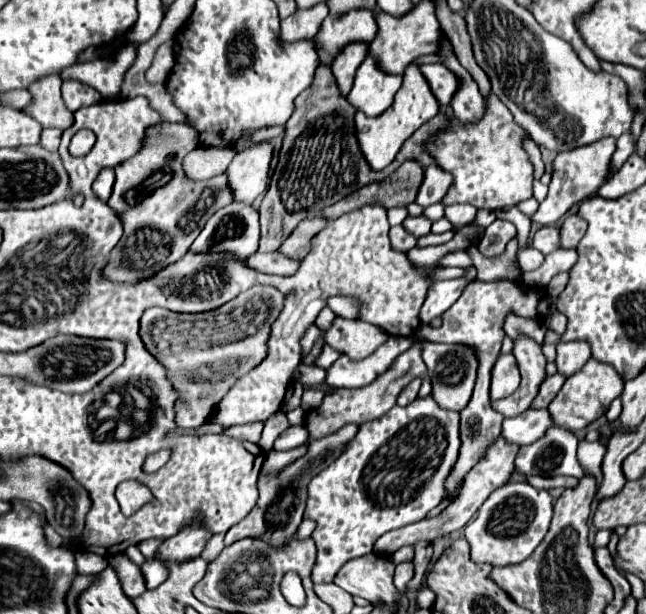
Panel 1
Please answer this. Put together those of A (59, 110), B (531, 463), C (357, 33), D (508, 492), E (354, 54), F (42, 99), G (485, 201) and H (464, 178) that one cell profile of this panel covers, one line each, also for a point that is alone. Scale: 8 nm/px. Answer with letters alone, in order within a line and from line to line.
A F
B
C
D
E
G H

